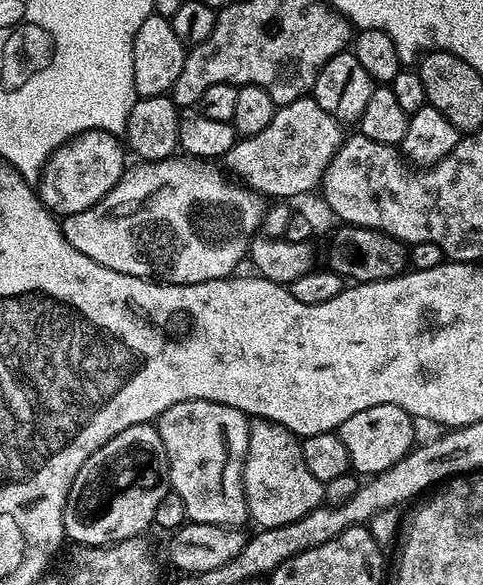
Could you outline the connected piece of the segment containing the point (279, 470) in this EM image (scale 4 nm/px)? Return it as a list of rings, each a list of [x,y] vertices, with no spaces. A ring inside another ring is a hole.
[[[267,418],[251,421],[242,479],[249,521],[264,530],[280,528],[280,524],[292,524],[292,520],[300,520],[324,502],[324,483],[308,472],[298,435],[279,422],[269,422]]]

